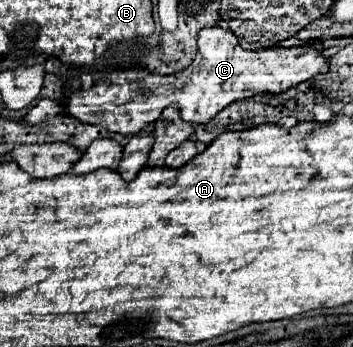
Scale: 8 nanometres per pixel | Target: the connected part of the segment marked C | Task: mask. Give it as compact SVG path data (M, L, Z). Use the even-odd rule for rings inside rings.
M213 26L213 28L203 28L199 32L199 38L197 38L197 56L193 60L193 64L189 68L185 68L183 72L177 72L177 74L169 74L169 76L159 76L159 74L151 74L151 72L145 72L145 70L127 70L127 72L113 72L109 78L97 82L93 88L89 90L79 90L79 92L73 92L67 100L67 114L69 116L75 116L79 118L81 122L87 122L87 124L97 124L97 126L103 126L105 130L109 132L119 132L123 136L129 136L129 134L137 134L141 128L145 128L149 122L155 122L161 112L171 106L171 104L177 104L181 114L187 116L189 112L189 118L185 118L187 122L193 122L193 124L205 124L209 122L219 110L223 110L225 106L229 106L231 102L235 100L243 100L243 98L249 98L249 96L255 96L259 92L271 92L271 94L279 94L279 92L285 92L287 88L299 84L299 82L305 82L305 80L311 80L313 76L317 74L323 74L325 70L329 68L327 64L327 58L323 58L317 50L311 50L309 46L299 46L299 48L279 48L279 46L273 46L273 48L261 48L261 50L245 50L241 48L237 36L231 32L231 30L225 30L225 28L219 28L219 26ZM105 82L109 84L115 84L119 88L129 88L129 90L149 90L149 96L141 94L139 92L139 98L125 98L125 96L119 96L119 92L113 92L115 98L105 98Z

